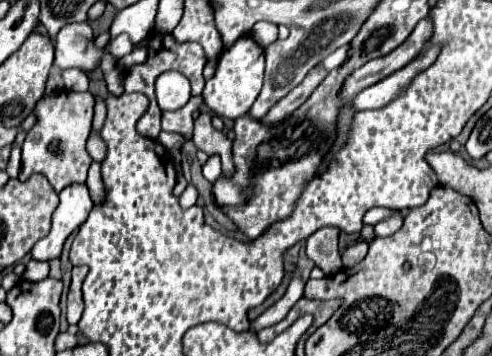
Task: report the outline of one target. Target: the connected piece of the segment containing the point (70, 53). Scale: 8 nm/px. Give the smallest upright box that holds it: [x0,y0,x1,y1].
[53,23,103,71]

